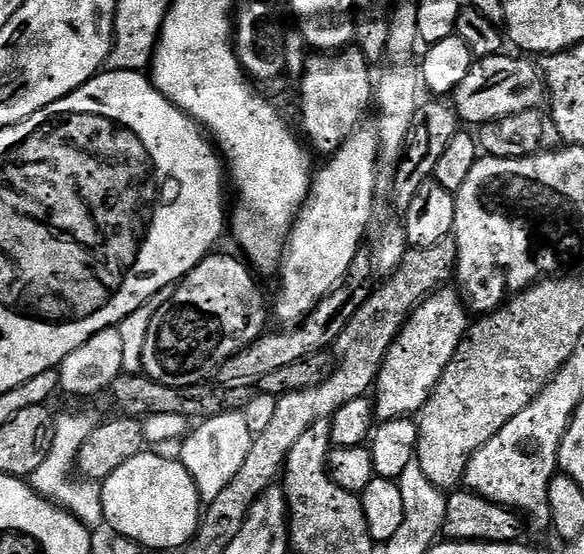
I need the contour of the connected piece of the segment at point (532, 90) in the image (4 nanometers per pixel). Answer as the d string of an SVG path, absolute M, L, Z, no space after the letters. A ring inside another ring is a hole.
M499 54L497 56L484 56L473 61L468 74L464 80L454 88L452 93L452 107L458 114L459 121L463 125L474 124L473 126L481 126L499 120L505 116L512 114L520 114L529 108L542 108L544 101L547 99L545 83L542 79L541 71L536 67L535 61L530 58L522 58L526 60L517 60L514 56L506 56L507 54Z

